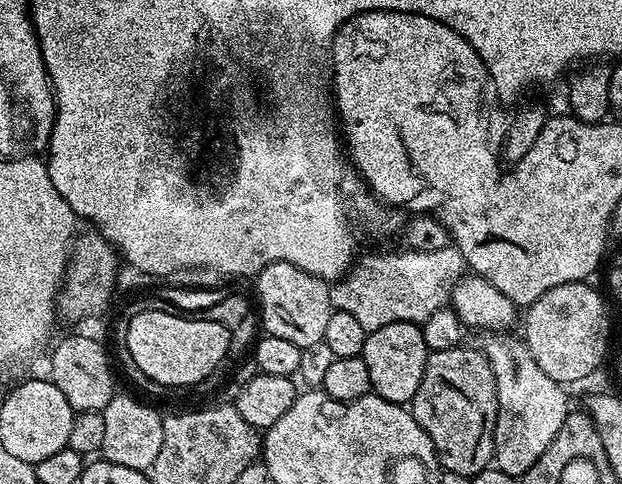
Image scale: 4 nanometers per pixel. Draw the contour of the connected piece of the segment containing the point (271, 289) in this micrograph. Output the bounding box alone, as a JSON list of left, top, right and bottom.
[254,260,334,350]

